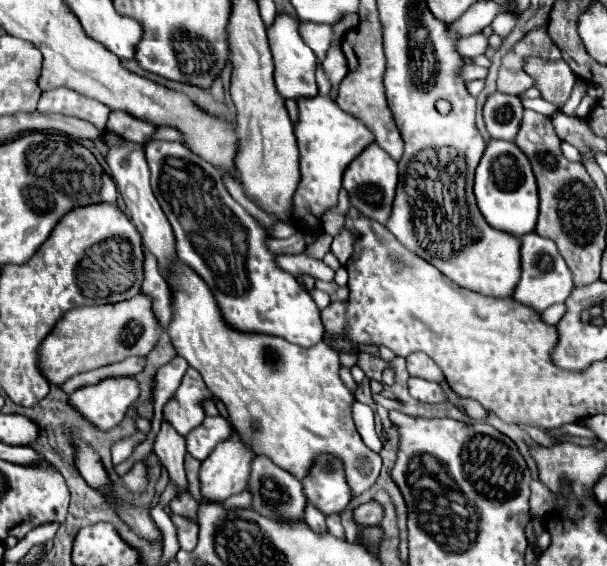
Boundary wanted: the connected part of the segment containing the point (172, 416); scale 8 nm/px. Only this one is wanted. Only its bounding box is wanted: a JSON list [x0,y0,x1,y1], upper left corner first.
[164,368,215,436]

